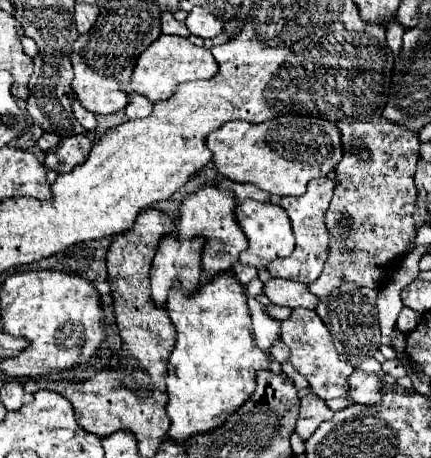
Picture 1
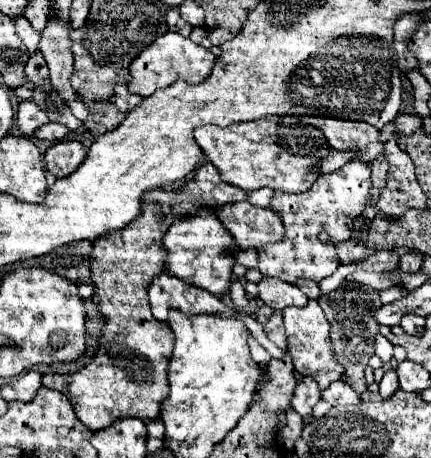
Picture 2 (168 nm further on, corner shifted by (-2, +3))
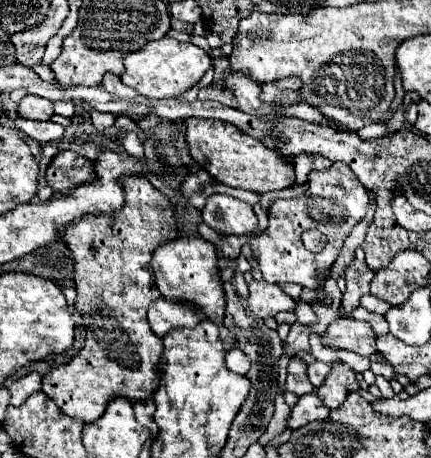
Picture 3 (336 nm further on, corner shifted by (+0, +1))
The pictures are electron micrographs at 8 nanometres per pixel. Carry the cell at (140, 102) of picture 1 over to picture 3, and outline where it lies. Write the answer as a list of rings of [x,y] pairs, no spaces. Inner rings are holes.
[[[106,73],[106,75],[104,75],[102,87],[104,87],[108,93],[118,95],[118,97],[124,97],[124,99],[132,99],[132,97],[136,97],[136,95],[138,95],[134,89],[126,87],[126,85],[120,81],[120,77],[118,77],[118,75],[114,75],[114,73]]]

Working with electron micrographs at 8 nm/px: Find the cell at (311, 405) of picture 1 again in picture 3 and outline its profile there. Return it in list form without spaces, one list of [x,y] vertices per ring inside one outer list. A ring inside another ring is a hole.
[[[292,359],[288,363],[288,379],[286,379],[286,391],[292,391],[296,393],[298,397],[300,395],[306,395],[306,393],[312,393],[314,387],[312,383],[308,381],[308,375],[306,375],[306,363],[302,359]]]

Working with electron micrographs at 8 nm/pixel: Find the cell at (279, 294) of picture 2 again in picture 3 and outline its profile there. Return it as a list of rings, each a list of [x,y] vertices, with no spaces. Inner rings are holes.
[[[266,281],[248,283],[248,309],[256,319],[274,317],[280,311],[294,311],[296,303],[278,285]]]

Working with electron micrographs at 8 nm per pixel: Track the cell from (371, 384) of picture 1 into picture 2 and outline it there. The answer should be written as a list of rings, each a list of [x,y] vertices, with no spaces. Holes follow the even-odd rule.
[[[344,379],[332,383],[326,391],[322,391],[322,399],[326,399],[330,405],[360,405],[362,395]]]

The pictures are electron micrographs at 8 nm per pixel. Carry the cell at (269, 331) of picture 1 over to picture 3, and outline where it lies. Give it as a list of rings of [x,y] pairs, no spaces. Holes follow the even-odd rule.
[[[234,347],[232,351],[226,353],[226,367],[228,367],[230,371],[238,373],[238,375],[246,375],[248,369],[250,369],[250,361],[248,361],[248,357],[246,357],[242,351],[238,351],[238,349]]]

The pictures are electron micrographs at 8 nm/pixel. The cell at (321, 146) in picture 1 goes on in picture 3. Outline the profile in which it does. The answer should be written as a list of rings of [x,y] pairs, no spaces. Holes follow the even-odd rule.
[[[186,117],[182,123],[186,125],[186,143],[192,159],[216,181],[254,193],[280,191],[294,185],[294,167],[290,163],[284,163],[278,153],[266,149],[258,139],[246,135],[238,127],[228,125],[220,119],[200,117]]]

